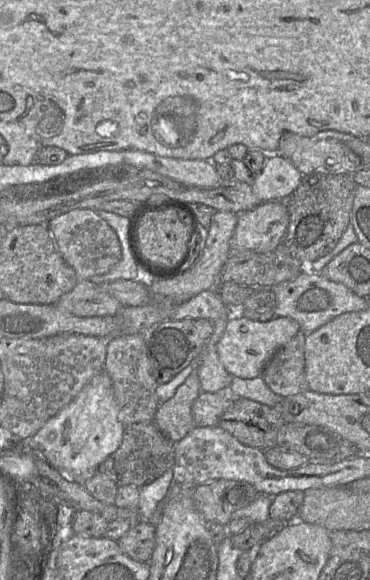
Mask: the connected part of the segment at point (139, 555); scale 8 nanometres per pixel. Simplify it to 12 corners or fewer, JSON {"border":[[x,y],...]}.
{"border":[[141,520],[117,542],[133,560],[150,562],[156,528]]}

